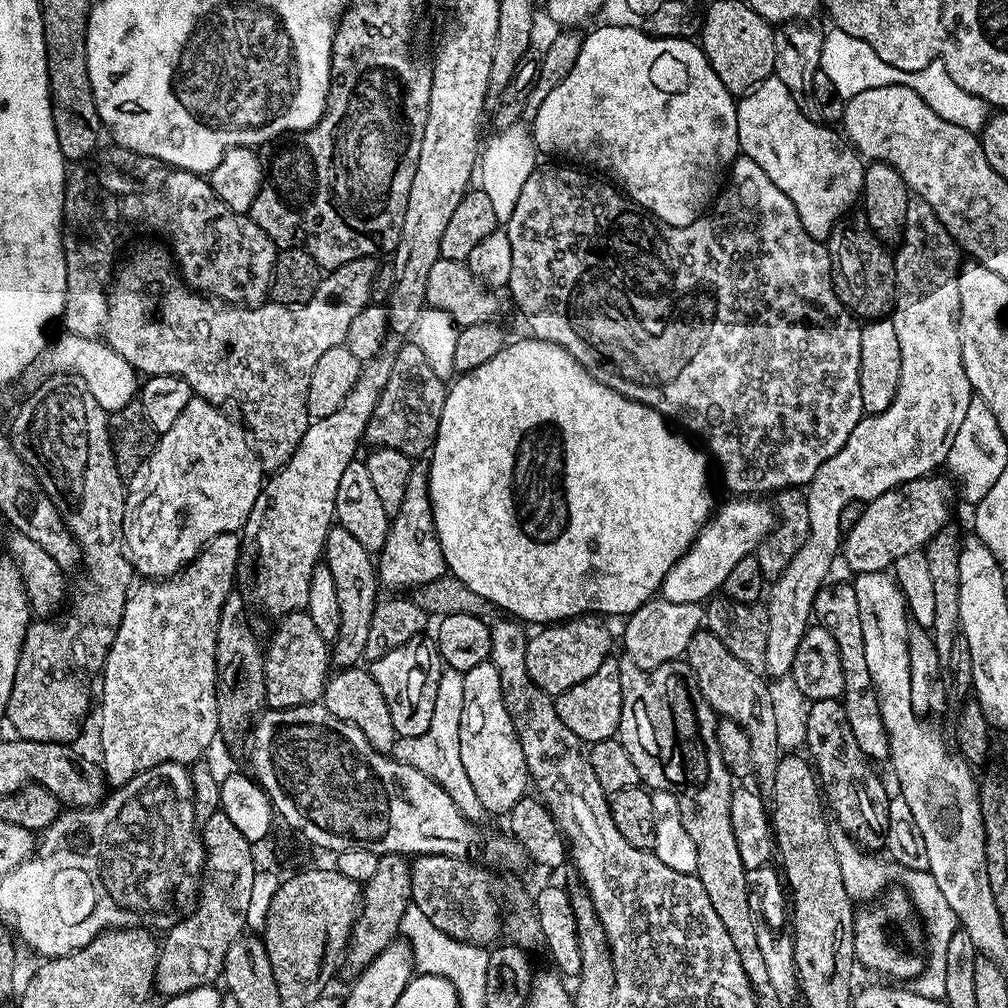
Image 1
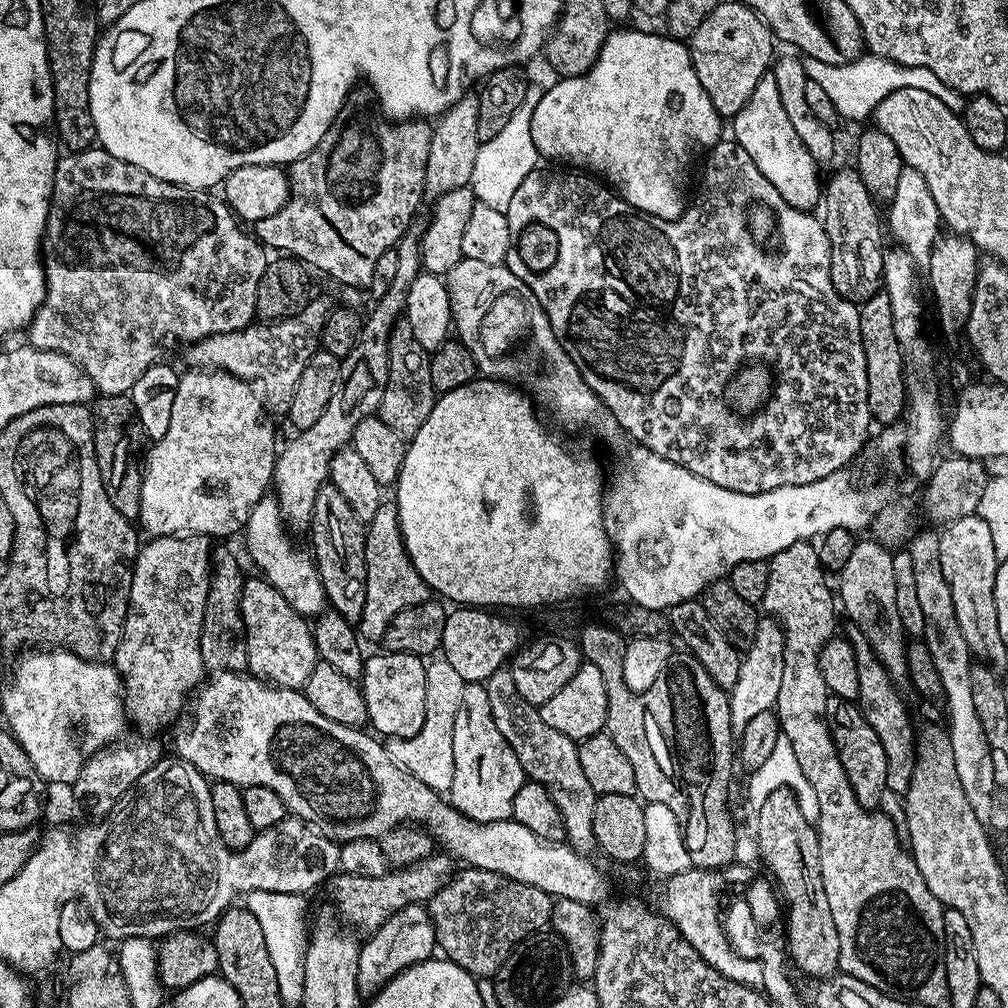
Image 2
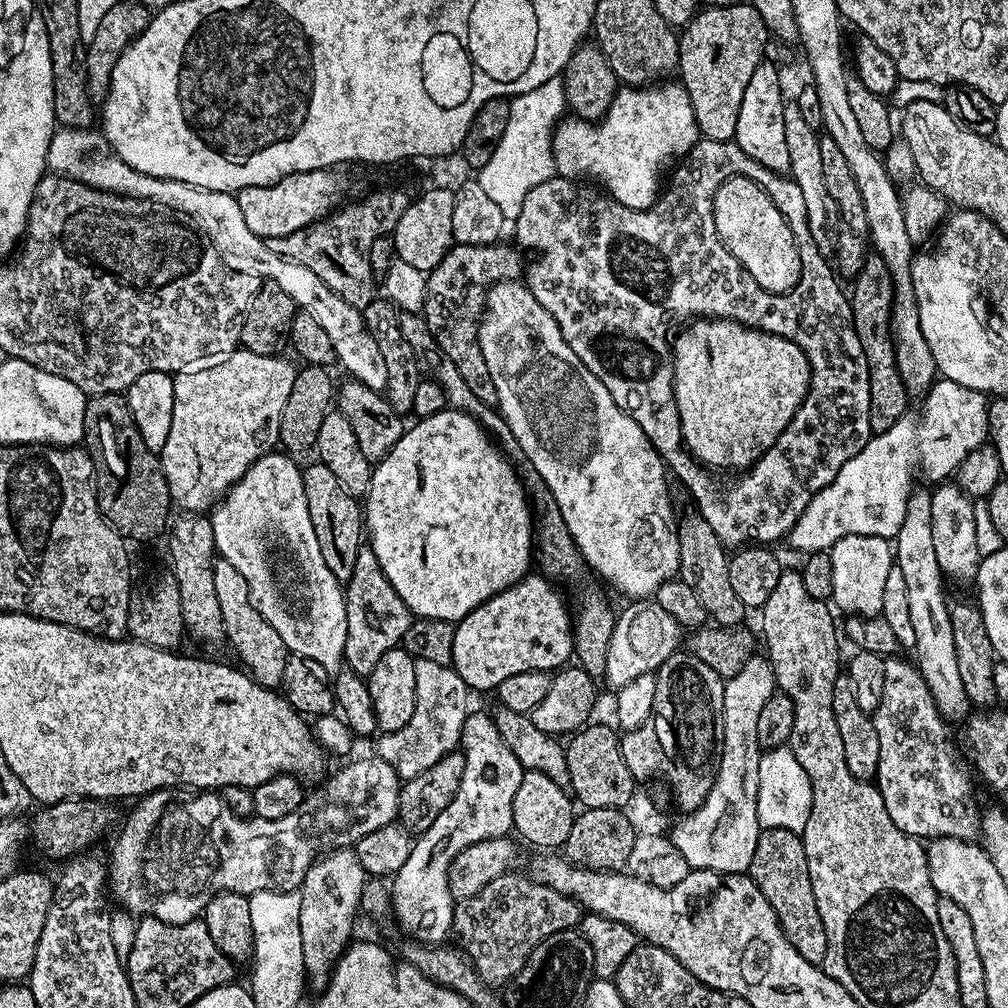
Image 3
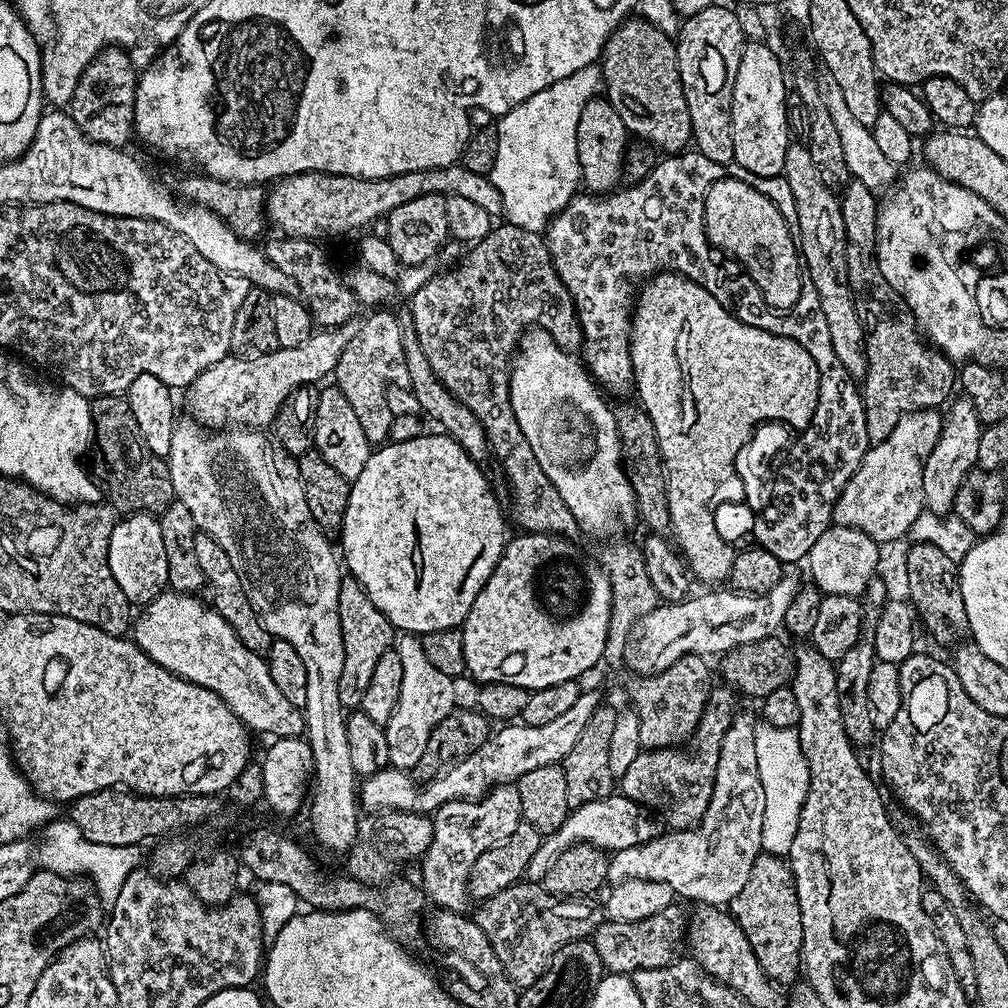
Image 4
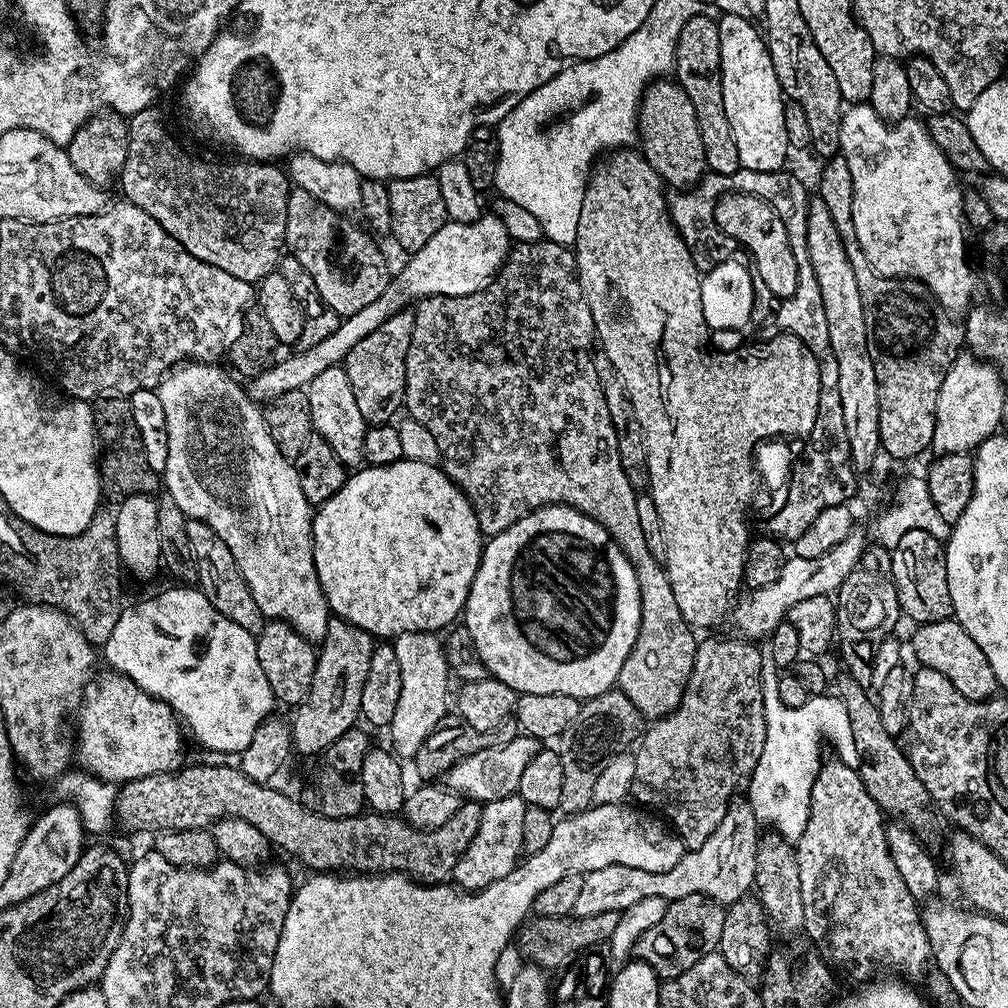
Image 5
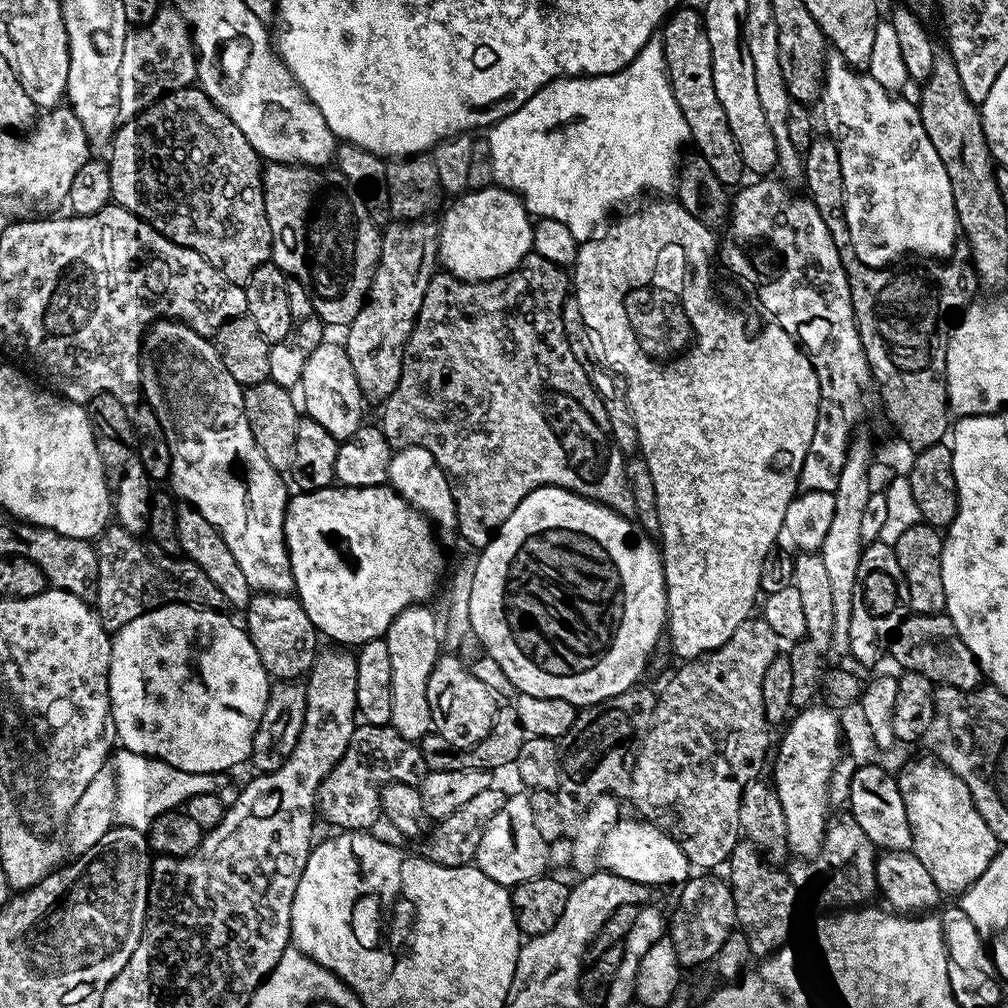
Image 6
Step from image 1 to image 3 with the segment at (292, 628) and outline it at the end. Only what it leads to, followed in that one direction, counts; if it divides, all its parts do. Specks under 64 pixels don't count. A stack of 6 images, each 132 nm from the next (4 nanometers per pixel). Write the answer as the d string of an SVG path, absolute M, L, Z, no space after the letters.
M223 558L213 563L212 569L214 592L218 598L218 606L222 606L227 643L232 643L237 658L241 660L239 663L252 679L257 680L264 688L279 689L290 655L288 647L282 642L278 630L274 630L274 626L270 626L270 622L266 622L266 618L262 618L260 611L253 606L246 578L242 578L242 574L238 574L238 570L234 570L234 566L230 566L230 562Z

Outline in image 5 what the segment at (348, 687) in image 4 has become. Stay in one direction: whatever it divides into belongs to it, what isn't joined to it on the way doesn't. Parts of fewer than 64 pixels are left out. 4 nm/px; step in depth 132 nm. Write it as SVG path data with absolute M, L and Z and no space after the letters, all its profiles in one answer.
M339 618L329 619L324 639L318 644L310 694L306 694L302 704L295 705L296 713L290 719L292 747L297 753L315 757L361 719L362 686L366 682L366 670L370 670L373 647L374 637L366 630Z

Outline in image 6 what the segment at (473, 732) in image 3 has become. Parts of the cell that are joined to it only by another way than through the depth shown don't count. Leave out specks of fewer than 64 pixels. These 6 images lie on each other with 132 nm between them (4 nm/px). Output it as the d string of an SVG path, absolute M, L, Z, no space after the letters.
M509 795L502 810L498 810L498 814L494 814L490 820L490 826L486 826L486 834L478 844L474 864L482 870L482 874L486 874L486 878L494 878L494 882L511 890L516 885L536 880L549 871L548 852L550 845L538 831L538 822L534 820L534 810L530 810L528 795Z

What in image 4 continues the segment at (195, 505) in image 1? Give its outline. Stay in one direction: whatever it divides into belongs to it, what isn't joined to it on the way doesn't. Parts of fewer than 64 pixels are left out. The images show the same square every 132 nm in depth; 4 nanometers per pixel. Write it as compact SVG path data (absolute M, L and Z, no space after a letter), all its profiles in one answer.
M355 319L347 320L345 324L340 324L337 328L313 331L312 336L302 346L293 348L279 347L275 352L263 354L229 354L223 356L214 366L202 370L198 378L188 385L186 395L188 395L188 408L192 411L192 416L197 420L197 425L208 430L216 430L229 420L229 425L243 426L248 430L264 430L275 421L278 410L284 404L284 400L293 390L301 386L315 385L315 380L320 380L323 376L331 377L336 370L338 358L342 358L342 350L346 350L346 342L354 338L358 327Z

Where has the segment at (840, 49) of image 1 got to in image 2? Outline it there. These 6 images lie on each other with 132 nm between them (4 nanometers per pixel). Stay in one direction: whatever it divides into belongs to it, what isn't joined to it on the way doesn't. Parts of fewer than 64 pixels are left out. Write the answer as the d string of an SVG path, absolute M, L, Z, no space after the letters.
M862 54L854 62L849 64L827 64L817 60L804 60L804 69L809 81L816 84L828 95L830 103L836 107L836 112L840 116L845 116L848 120L864 120L873 115L882 98L886 98L891 92L902 90L903 88L917 88L926 90L934 94L951 110L957 114L963 113L966 103L965 97L961 93L943 84L938 77L925 68L902 68L892 63L891 60L880 60L879 63L871 55Z

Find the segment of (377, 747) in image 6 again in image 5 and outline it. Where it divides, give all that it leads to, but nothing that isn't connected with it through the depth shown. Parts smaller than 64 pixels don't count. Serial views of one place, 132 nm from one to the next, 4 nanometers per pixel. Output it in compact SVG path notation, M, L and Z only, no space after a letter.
M352 727L342 738L338 738L333 744L325 748L315 757L316 765L304 784L304 796L302 802L314 814L322 814L326 818L346 818L358 816L365 807L362 794L362 782L360 770L362 758L368 752L370 741L364 732L359 732L359 727Z

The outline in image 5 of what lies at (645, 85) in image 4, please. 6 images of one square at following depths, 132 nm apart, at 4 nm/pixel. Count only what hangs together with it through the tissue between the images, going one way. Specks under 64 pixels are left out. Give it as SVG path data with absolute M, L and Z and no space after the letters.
M672 78L653 79L640 99L636 126L639 151L669 189L687 190L700 183L706 172L702 134L698 130L694 102L690 102L680 83Z

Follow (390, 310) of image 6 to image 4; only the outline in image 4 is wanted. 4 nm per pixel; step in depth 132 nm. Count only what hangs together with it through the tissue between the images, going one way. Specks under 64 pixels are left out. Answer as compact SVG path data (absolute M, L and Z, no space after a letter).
M388 310L377 312L380 313L368 317L364 324L362 322L354 338L346 342L346 350L342 350L342 358L338 358L334 373L335 387L340 388L346 402L350 402L366 438L374 446L383 445L388 440L392 425L386 390L389 386L407 387L409 382L401 321L396 321Z

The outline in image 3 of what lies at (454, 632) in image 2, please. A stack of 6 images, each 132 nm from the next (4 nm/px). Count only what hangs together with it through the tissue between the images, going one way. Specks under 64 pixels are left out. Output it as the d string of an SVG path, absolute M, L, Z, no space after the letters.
M529 574L518 583L511 584L497 596L491 596L485 604L480 604L456 624L454 650L451 667L468 684L469 689L480 692L495 690L510 674L522 674L530 670L551 673L559 670L573 659L573 613L569 605L564 605L562 597L556 593L557 585L541 574Z

